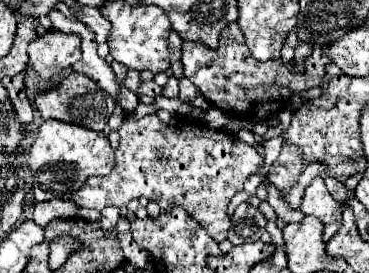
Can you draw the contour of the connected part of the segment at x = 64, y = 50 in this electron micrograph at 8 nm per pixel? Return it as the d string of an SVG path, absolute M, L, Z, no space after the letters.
M50 29L44 37L32 41L32 45L28 47L28 57L34 71L44 81L50 81L54 75L62 73L78 61L78 37L70 37L66 33Z

